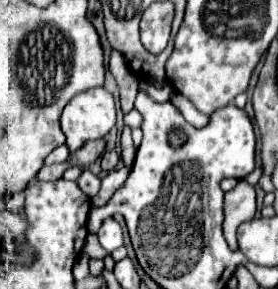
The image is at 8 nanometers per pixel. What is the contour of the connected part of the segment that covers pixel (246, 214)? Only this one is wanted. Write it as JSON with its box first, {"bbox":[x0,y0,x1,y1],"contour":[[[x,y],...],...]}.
{"bbox":[224,181,256,249],"contour":[[[238,181],[238,185],[226,193],[224,197],[224,237],[230,249],[238,249],[236,245],[236,229],[238,225],[250,221],[256,213],[256,193],[254,187]]]}

